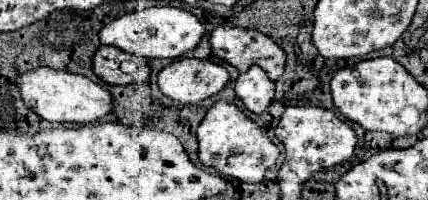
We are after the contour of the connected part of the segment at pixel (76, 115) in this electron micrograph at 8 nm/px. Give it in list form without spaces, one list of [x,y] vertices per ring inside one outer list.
[[[38,68],[32,72],[22,74],[16,80],[24,104],[36,112],[40,118],[50,122],[72,122],[72,124],[90,124],[94,120],[100,120],[108,112],[112,112],[114,102],[108,90],[92,82],[90,78],[82,74],[70,74],[60,72],[54,68]]]

